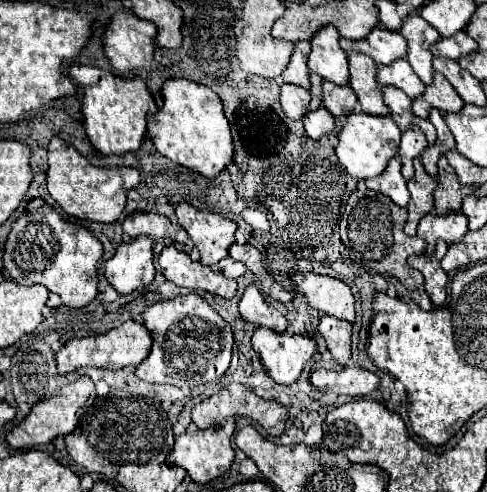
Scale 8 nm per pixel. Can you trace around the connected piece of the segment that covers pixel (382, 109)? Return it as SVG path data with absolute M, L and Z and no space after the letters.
M348 52L350 86L358 96L358 102L366 114L388 116L390 108L382 100L380 84L376 82L376 64L362 52Z

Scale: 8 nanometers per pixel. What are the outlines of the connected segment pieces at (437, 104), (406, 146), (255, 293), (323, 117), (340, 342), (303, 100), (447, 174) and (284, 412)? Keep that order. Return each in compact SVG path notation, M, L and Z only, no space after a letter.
M434 72L434 82L426 86L426 92L412 100L412 112L420 118L428 118L430 108L438 108L440 112L458 112L464 106L454 86L442 76Z
M414 126L414 128L408 128L406 132L402 132L402 142L400 142L400 148L398 148L398 158L402 162L402 176L406 180L410 180L414 176L414 168L412 168L412 160L420 156L420 152L428 146L426 142L426 136L424 132Z
M256 284L246 286L242 298L240 298L240 316L246 322L252 322L254 326L264 326L276 332L286 330L286 316L282 316L276 308L272 308L264 296L260 294Z
M318 108L314 112L308 112L304 118L304 130L310 138L318 140L324 134L330 134L334 130L334 118L330 116L330 112L326 108Z
M322 316L320 318L320 334L324 336L328 350L340 366L346 366L350 360L350 342L352 342L352 324L340 318Z
M282 84L280 86L280 104L284 114L290 120L300 120L308 112L310 104L310 90L292 86L292 84Z
M440 156L438 160L438 188L434 190L434 212L446 214L448 210L460 210L462 198L470 194L470 186L462 184L450 168L448 160Z
M232 382L230 386L226 386L224 390L216 392L214 396L198 402L194 408L192 408L192 422L198 426L198 428L210 428L214 424L220 424L224 418L228 416L250 416L254 420L258 420L264 430L272 436L282 436L284 432L284 426L288 422L288 408L276 400L264 400L260 396L256 396L250 388L246 388L244 384L238 384L238 382Z

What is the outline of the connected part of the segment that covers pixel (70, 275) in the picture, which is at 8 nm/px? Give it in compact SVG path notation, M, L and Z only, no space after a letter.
M50 204L20 216L8 234L4 248L4 268L18 284L42 284L58 294L70 308L84 308L98 294L96 262L102 256L102 244L94 234L74 222L64 220Z

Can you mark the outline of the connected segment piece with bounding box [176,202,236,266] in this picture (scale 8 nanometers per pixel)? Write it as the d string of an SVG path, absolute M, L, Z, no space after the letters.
M180 202L176 206L176 218L198 248L204 266L218 264L228 256L228 248L236 242L236 224L216 212L196 210L192 204Z

